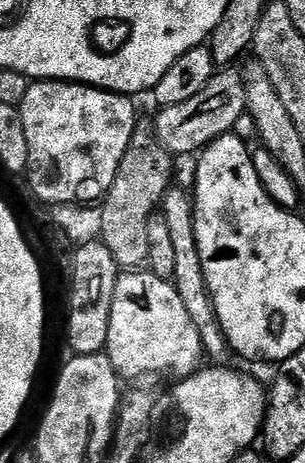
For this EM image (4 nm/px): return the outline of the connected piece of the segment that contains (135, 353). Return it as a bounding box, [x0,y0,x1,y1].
[105,269,201,379]

